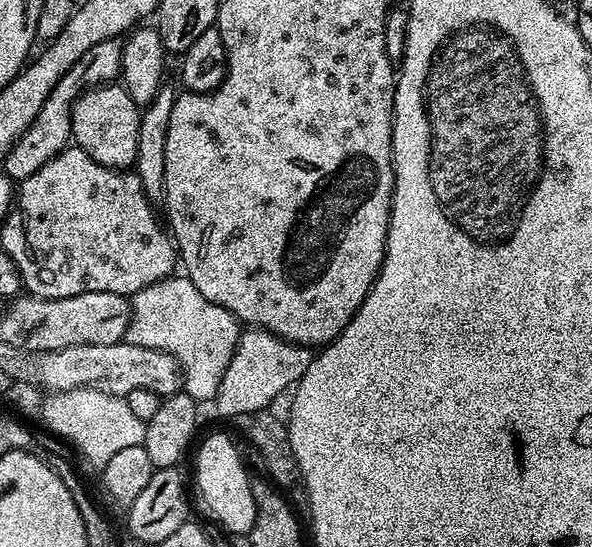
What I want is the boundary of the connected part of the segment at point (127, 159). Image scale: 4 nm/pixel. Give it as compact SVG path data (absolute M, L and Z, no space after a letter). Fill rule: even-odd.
M108 84L84 90L71 113L71 136L74 145L93 156L93 160L97 160L97 164L102 166L114 170L134 167L140 113L141 108L121 84Z

